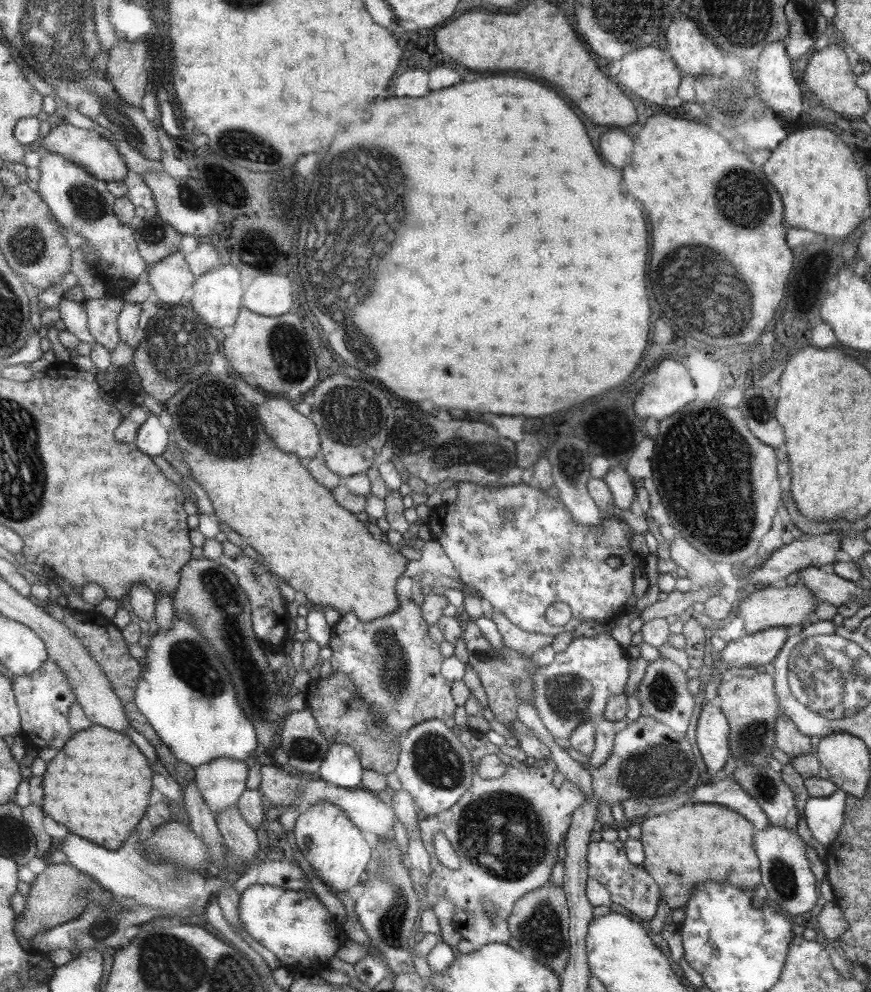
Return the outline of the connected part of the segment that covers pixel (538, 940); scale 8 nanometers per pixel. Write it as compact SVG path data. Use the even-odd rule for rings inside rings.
M548 882L531 893L524 894L524 897L516 902L510 916L511 936L520 942L531 958L548 966L560 976L570 958L569 922L569 908L563 886Z

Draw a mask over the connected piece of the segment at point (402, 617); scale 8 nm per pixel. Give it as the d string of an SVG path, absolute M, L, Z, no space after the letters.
M405 597L400 598L401 606L388 617L362 623L353 613L342 615L332 627L333 636L329 647L332 649L330 662L334 672L344 672L352 678L359 690L360 698L372 712L373 718L383 725L394 739L400 740L408 730L425 721L440 720L448 729L456 730L454 698L450 694L450 680L444 676L442 667L446 658L441 654L439 644L429 637L429 625L424 621L421 608Z

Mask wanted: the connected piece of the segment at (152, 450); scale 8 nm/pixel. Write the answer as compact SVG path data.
M149 412L148 418L138 428L134 443L141 451L153 457L162 456L171 439L170 429L162 425L158 416Z

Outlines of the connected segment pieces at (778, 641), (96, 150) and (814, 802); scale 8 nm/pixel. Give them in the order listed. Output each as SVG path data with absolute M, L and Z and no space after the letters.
M772 627L770 629L739 638L730 642L720 653L720 672L726 677L732 667L758 667L773 663L788 638L788 628Z
M68 122L52 130L43 139L41 149L44 152L66 156L70 161L87 169L95 178L98 178L100 181L106 181L109 184L124 181L129 173L127 164L124 163L124 156L122 156L122 153L120 153L120 150L115 146L113 141L106 140L100 132L78 127Z
M837 788L830 796L810 797L805 804L805 817L812 836L826 848L842 828L847 795Z

